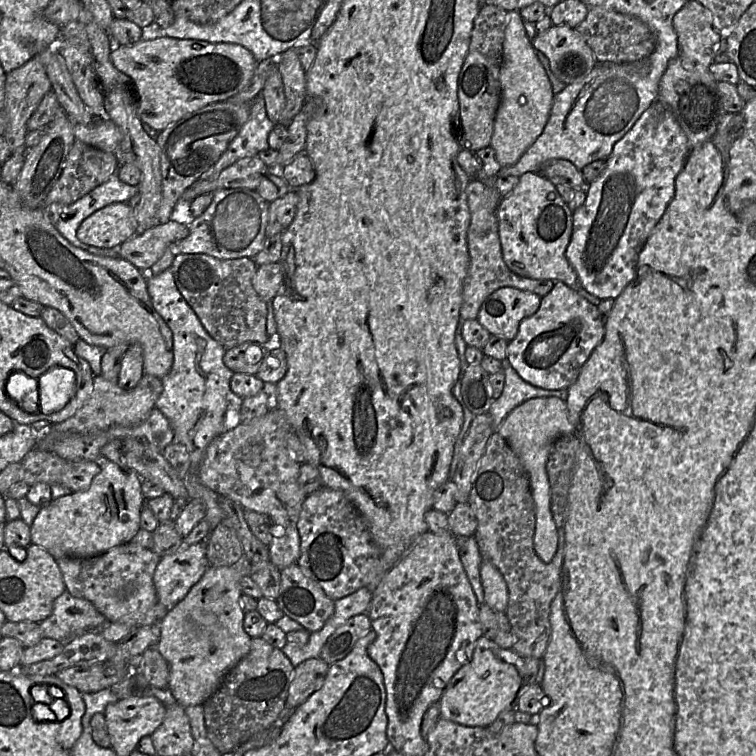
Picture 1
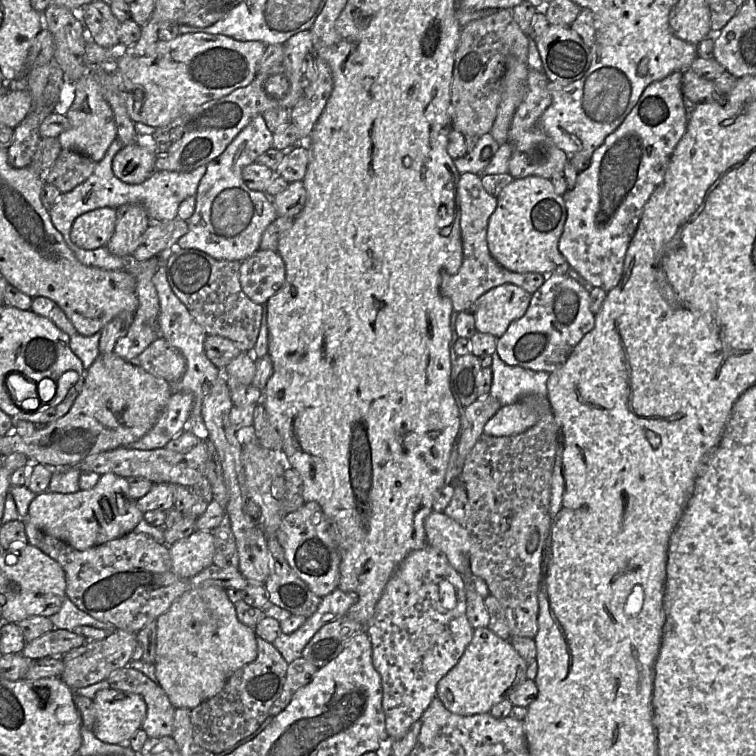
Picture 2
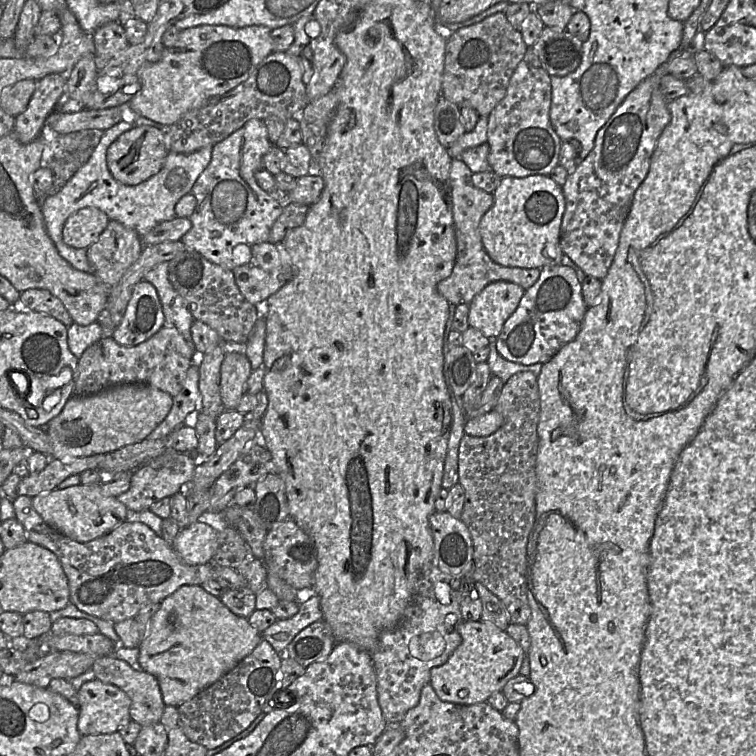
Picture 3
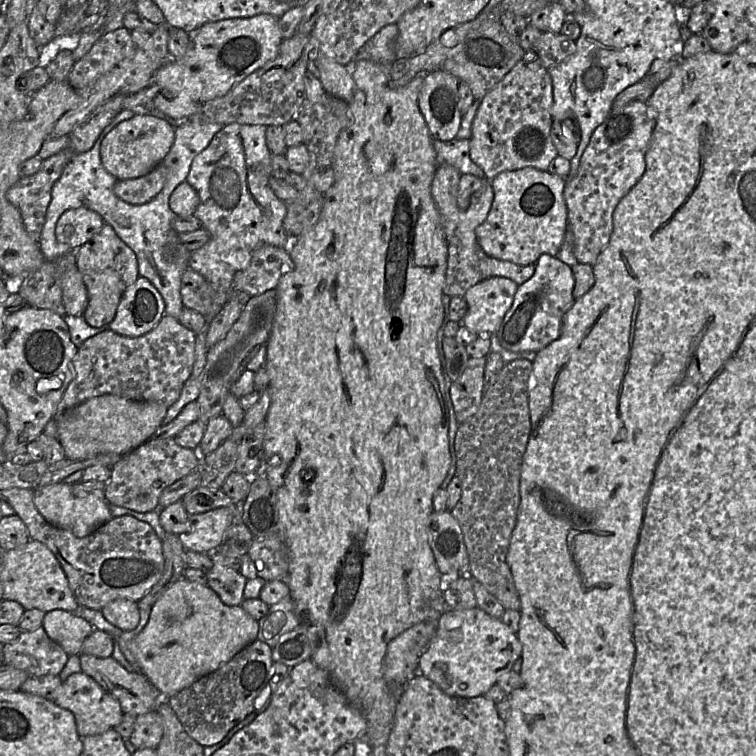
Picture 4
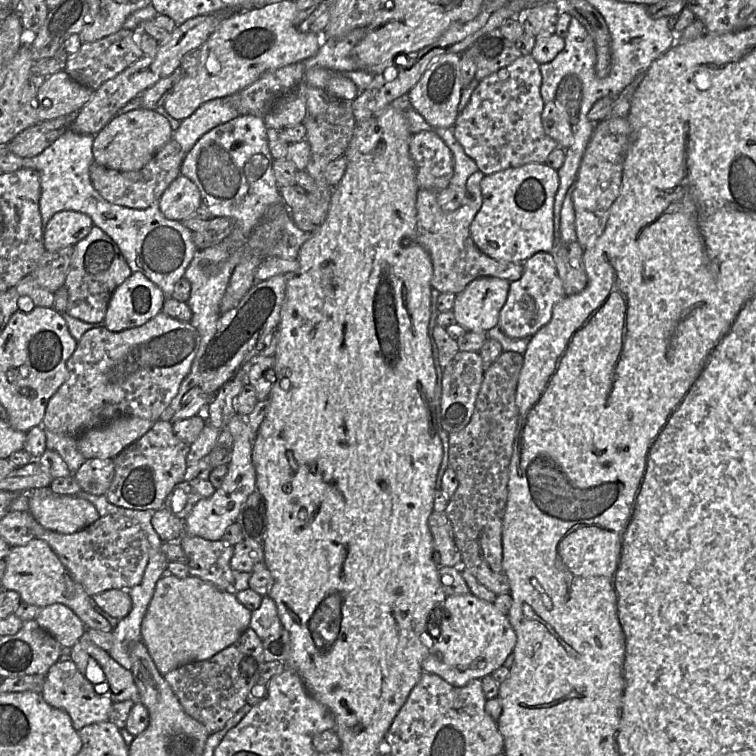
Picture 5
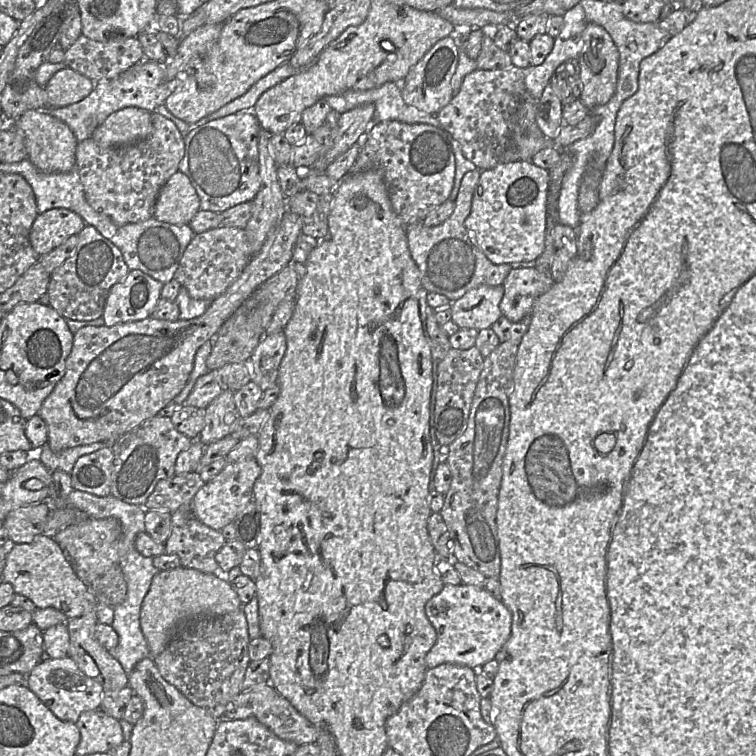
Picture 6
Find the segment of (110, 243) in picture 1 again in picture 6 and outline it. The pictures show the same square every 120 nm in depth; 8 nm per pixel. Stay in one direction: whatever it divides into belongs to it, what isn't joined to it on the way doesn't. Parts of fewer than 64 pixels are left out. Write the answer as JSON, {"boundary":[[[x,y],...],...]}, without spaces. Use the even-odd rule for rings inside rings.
{"boundary":[[[53,208],[35,218],[29,240],[38,256],[46,255],[86,226],[84,220],[66,208]]]}

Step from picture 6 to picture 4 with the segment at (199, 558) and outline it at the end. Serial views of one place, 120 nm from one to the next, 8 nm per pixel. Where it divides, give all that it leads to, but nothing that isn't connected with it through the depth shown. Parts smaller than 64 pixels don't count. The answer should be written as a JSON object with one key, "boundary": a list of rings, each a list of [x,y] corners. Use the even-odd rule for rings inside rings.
{"boundary":[[[218,550],[208,554],[213,562],[212,568],[206,572],[207,585],[216,592],[221,601],[228,606],[239,606],[244,600],[244,588],[247,578],[242,573],[241,557],[227,557]]]}

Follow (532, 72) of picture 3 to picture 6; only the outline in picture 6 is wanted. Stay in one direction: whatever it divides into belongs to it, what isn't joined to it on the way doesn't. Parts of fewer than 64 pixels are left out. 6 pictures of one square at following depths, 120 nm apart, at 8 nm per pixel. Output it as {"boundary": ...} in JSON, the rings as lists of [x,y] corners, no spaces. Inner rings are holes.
{"boundary":[[[511,66],[506,69],[476,69],[467,74],[459,92],[442,108],[436,117],[440,127],[459,142],[464,156],[479,170],[515,161],[531,161],[540,150],[555,146],[552,139],[532,127],[520,127],[518,108],[525,98],[524,69]]]}

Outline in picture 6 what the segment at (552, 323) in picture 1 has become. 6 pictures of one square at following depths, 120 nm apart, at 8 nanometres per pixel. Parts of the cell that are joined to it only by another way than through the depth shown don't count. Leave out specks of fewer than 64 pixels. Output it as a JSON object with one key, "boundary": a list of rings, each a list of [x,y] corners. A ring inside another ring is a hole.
{"boundary":[[[518,262],[512,265],[504,282],[504,295],[500,302],[501,314],[512,322],[530,316],[535,301],[555,282],[551,275],[539,272],[533,263]]]}

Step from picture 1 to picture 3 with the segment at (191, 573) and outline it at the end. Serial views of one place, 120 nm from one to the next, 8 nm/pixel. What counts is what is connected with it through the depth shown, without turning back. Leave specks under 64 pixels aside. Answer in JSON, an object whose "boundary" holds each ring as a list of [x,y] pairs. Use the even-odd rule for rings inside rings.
{"boundary":[[[198,520],[182,527],[171,546],[186,564],[211,564],[217,547],[218,529]]]}

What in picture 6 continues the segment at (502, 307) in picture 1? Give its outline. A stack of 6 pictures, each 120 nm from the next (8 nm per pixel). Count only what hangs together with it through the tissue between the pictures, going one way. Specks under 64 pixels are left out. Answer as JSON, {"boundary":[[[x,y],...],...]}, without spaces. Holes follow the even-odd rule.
{"boundary":[[[480,285],[451,303],[451,320],[459,328],[482,330],[501,317],[503,285]]]}

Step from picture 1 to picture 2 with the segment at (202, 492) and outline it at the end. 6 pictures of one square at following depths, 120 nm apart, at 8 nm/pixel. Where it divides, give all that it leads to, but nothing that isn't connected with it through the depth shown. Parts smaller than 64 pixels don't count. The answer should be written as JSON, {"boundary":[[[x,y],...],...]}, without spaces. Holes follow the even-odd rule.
{"boundary":[[[163,262],[154,274],[152,282],[155,286],[160,304],[158,315],[159,335],[165,338],[170,345],[177,348],[186,360],[186,370],[183,376],[178,382],[170,385],[173,392],[185,392],[190,393],[193,396],[193,407],[187,420],[189,427],[186,426],[186,429],[198,436],[201,441],[205,441],[208,439],[208,432],[204,425],[201,413],[204,398],[202,386],[204,382],[214,383],[216,379],[222,375],[222,371],[206,356],[204,341],[207,337],[207,333],[202,326],[196,322],[186,306],[173,293],[167,280],[166,267]]]}

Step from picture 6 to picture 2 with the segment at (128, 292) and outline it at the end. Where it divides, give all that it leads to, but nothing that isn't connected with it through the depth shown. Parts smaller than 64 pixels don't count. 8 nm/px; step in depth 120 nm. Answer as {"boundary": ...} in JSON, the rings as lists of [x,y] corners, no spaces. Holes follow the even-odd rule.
{"boundary":[[[144,270],[136,279],[138,308],[127,334],[118,339],[114,353],[128,362],[134,361],[159,337],[159,298],[152,282],[157,270]]]}

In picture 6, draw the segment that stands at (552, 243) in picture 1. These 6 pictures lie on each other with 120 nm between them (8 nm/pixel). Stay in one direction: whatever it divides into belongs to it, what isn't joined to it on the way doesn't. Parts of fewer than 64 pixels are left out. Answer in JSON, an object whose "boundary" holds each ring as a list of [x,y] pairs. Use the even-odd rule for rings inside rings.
{"boundary":[[[515,161],[480,170],[465,228],[493,264],[534,263],[545,247],[549,171],[532,161]]]}

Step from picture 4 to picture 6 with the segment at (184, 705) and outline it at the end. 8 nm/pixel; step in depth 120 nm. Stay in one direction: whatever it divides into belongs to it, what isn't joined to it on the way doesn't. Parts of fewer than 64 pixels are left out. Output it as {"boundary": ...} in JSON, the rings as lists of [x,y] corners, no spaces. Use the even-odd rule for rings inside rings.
{"boundary":[[[242,609],[221,616],[196,616],[180,621],[162,653],[154,657],[161,676],[191,703],[218,720],[241,692],[251,662],[248,624]]]}

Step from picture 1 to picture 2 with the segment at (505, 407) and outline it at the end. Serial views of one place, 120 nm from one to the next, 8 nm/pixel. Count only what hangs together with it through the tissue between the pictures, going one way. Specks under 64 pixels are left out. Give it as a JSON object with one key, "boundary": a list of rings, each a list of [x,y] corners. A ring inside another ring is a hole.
{"boundary":[[[497,352],[492,355],[492,361],[493,384],[490,395],[502,406],[514,404],[529,395],[547,397],[548,372],[508,365]]]}

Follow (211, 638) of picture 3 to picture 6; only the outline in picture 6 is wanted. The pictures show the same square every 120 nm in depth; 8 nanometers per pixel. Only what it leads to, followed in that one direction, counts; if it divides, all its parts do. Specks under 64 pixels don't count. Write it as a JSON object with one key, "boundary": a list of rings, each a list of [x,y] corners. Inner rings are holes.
{"boundary":[[[184,566],[158,572],[142,602],[140,613],[140,626],[150,650],[150,657],[154,658],[164,651],[172,637],[174,627],[180,621],[196,616],[221,616],[240,610],[242,607],[237,593],[223,574],[205,573]]]}

